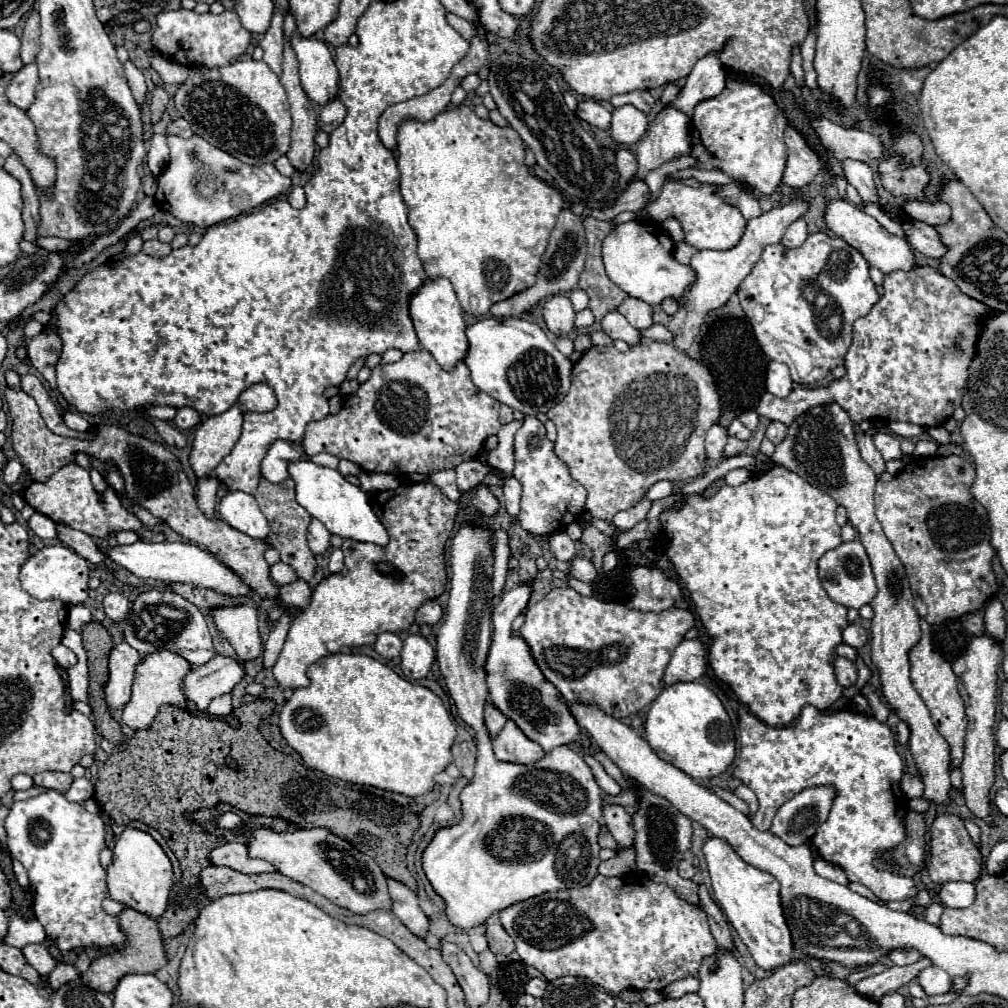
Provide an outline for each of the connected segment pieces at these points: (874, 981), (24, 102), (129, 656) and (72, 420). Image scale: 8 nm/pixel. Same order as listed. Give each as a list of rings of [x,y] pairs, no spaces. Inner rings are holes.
[[[920,958],[916,964],[912,966],[892,966],[880,974],[874,974],[874,976],[868,976],[868,978],[862,978],[854,984],[854,988],[866,996],[868,1000],[874,1000],[874,1002],[880,1002],[880,998],[888,992],[894,992],[898,990],[900,986],[908,984],[910,980],[916,980],[916,976],[928,968],[932,962],[928,958]]]
[[[32,62],[32,64],[26,64],[14,76],[14,80],[6,88],[6,96],[14,106],[28,110],[30,104],[34,102],[36,84],[38,84],[38,68],[36,68],[36,63]]]
[[[122,642],[110,652],[110,678],[106,684],[106,702],[110,708],[122,708],[132,696],[132,682],[136,666],[142,662],[142,654],[130,644]]]
[[[64,410],[62,418],[64,418],[64,424],[66,424],[70,430],[86,432],[86,430],[90,428],[90,422],[88,422],[82,414],[78,414],[78,412],[74,412],[74,410]]]

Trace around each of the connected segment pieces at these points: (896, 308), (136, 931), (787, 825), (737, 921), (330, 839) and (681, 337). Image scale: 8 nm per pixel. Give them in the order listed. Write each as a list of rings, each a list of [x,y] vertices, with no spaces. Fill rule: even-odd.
[[[920,266],[910,272],[892,272],[884,280],[884,296],[872,306],[872,310],[853,324],[853,339],[844,361],[847,373],[842,380],[834,380],[830,386],[806,390],[796,386],[786,398],[778,398],[766,392],[758,404],[758,416],[782,422],[790,426],[796,416],[804,414],[812,406],[836,400],[852,418],[862,422],[870,418],[902,420],[918,426],[940,426],[952,416],[962,402],[962,392],[968,380],[968,364],[974,358],[976,342],[980,336],[980,316],[992,310],[978,300],[962,294],[954,280],[942,276],[930,266]]]
[[[126,908],[122,910],[122,914],[118,916],[120,918],[120,926],[122,930],[128,934],[128,944],[122,948],[122,950],[116,950],[112,954],[106,954],[106,956],[100,956],[96,958],[90,968],[82,974],[82,980],[98,990],[98,992],[104,992],[104,994],[112,994],[118,980],[126,974],[154,974],[158,972],[160,968],[166,966],[166,950],[164,950],[164,944],[162,944],[162,934],[158,930],[158,922],[142,912],[136,912],[132,908]]]
[[[830,786],[802,790],[778,808],[770,834],[782,838],[788,846],[810,844],[818,826],[826,822],[834,796],[836,792]]]
[[[710,836],[704,842],[702,852],[708,864],[714,898],[718,900],[718,906],[726,914],[732,928],[738,932],[740,940],[750,950],[754,962],[766,970],[774,970],[778,966],[788,964],[794,956],[794,948],[780,904],[778,880],[772,874],[746,864],[724,838]]]
[[[260,828],[260,830],[254,830],[250,834],[250,840],[246,844],[250,848],[248,854],[252,858],[268,860],[270,864],[274,864],[280,870],[280,874],[284,874],[284,876],[288,876],[288,878],[292,878],[300,884],[310,886],[312,890],[316,890],[318,894],[322,894],[324,898],[328,898],[330,902],[334,902],[340,908],[348,908],[354,914],[366,914],[366,912],[372,912],[372,910],[390,910],[392,908],[392,900],[390,900],[390,894],[388,894],[388,886],[386,886],[386,876],[378,868],[378,864],[370,856],[360,854],[358,850],[354,850],[346,840],[334,836],[326,828],[312,828],[312,830],[300,830],[300,832],[294,830],[294,832],[280,832],[280,834],[272,832],[272,830],[266,830],[266,828]],[[322,846],[338,848],[338,850],[344,850],[350,856],[354,856],[372,874],[376,890],[372,894],[358,892],[352,886],[352,882],[328,862],[328,856],[326,856]]]
[[[792,200],[788,204],[782,204],[782,206],[776,206],[768,212],[764,212],[762,216],[758,218],[752,218],[748,220],[748,226],[746,226],[746,232],[742,236],[742,240],[738,242],[738,246],[730,248],[730,250],[700,250],[694,254],[690,266],[696,270],[696,282],[690,290],[690,296],[688,296],[688,304],[684,308],[680,308],[674,316],[666,316],[662,310],[656,310],[654,312],[654,322],[656,324],[664,324],[672,334],[674,334],[674,346],[682,352],[686,352],[690,346],[692,346],[692,340],[694,336],[698,334],[702,322],[704,322],[704,316],[714,310],[714,308],[720,308],[728,302],[728,298],[738,290],[740,282],[748,276],[748,272],[752,270],[752,266],[756,264],[756,260],[760,258],[762,250],[768,246],[768,244],[778,244],[786,232],[786,228],[798,220],[800,216],[804,216],[808,212],[810,204],[806,200]]]

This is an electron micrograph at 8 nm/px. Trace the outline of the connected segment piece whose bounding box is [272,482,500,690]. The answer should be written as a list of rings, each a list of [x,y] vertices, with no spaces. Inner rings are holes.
[[[430,482],[404,484],[396,490],[376,492],[370,504],[390,534],[390,544],[378,548],[376,544],[362,544],[344,540],[344,568],[338,574],[324,578],[312,594],[310,606],[298,614],[288,630],[284,648],[272,666],[272,674],[280,690],[298,690],[310,684],[306,670],[312,662],[336,654],[340,648],[374,644],[382,632],[402,632],[414,624],[414,612],[426,600],[440,596],[446,588],[444,544],[454,528],[458,506],[474,506],[486,516],[498,512],[500,502],[486,486],[478,486],[474,494],[464,494],[460,502],[450,502],[440,488]],[[392,562],[402,574],[400,580],[380,574],[374,564]]]

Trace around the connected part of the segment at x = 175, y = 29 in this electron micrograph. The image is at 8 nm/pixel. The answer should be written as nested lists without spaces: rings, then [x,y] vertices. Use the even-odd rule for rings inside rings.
[[[192,10],[160,12],[156,18],[156,30],[152,34],[152,46],[172,62],[184,66],[226,66],[240,58],[252,42],[252,34],[240,24],[236,12],[224,10],[222,14],[196,14]]]

